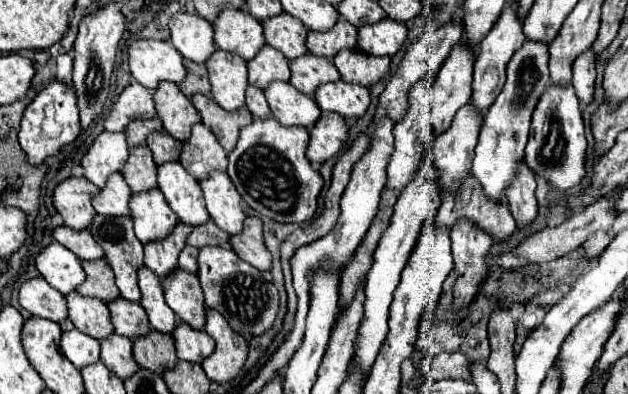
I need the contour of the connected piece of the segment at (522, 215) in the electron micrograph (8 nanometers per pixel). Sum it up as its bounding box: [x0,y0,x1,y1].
[508,166,538,228]

